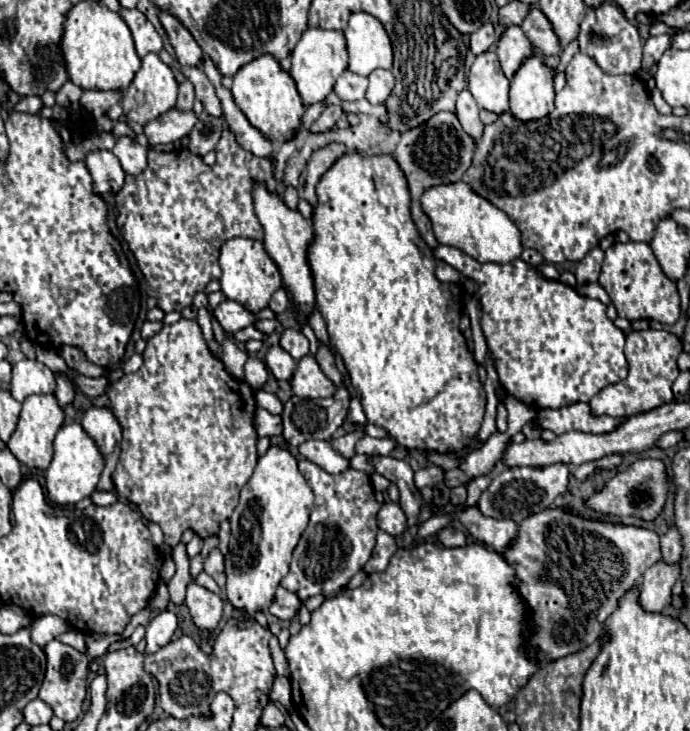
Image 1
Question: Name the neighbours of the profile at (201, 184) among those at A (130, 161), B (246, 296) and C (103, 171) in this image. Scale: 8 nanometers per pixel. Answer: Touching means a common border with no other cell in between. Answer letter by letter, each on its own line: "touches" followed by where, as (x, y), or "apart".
A: touches (144, 169)
B: touches (229, 239)
C: touches (123, 185)

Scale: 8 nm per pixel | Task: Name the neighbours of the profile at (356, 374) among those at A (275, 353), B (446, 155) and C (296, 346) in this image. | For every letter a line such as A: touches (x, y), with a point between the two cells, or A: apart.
A: apart
B: touches (410, 203)
C: apart

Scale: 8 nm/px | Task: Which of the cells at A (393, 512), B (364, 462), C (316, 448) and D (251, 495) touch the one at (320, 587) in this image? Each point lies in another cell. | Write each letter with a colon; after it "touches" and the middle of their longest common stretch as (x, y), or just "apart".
A: touches (376, 518)
B: touches (361, 471)
C: touches (323, 468)
D: touches (310, 511)

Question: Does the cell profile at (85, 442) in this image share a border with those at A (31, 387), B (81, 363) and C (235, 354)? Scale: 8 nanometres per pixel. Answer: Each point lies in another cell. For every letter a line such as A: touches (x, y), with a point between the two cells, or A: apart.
A: apart
B: apart
C: apart

